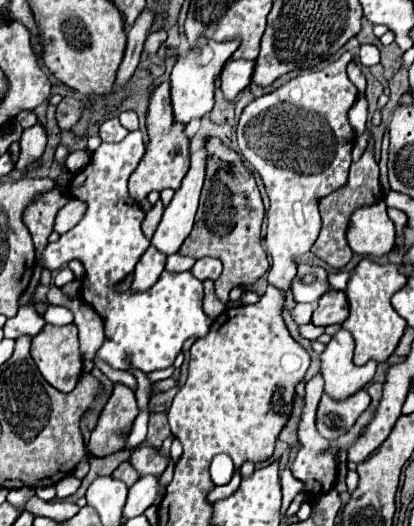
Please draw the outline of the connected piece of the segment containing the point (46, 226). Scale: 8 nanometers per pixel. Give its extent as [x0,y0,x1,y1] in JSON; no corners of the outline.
[23,187,69,261]

